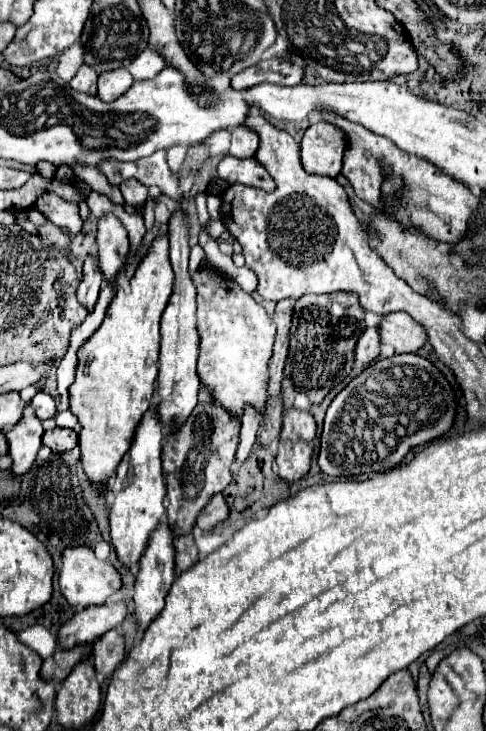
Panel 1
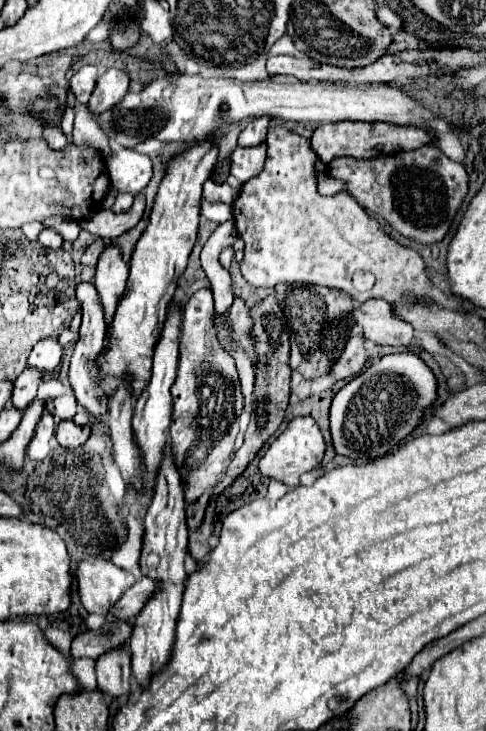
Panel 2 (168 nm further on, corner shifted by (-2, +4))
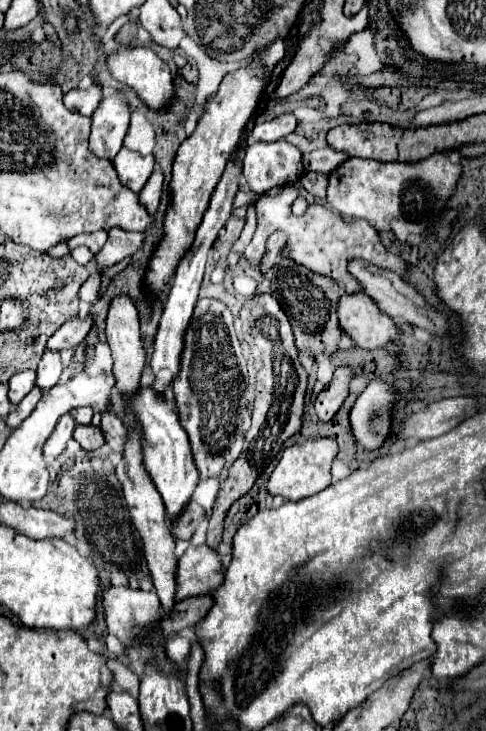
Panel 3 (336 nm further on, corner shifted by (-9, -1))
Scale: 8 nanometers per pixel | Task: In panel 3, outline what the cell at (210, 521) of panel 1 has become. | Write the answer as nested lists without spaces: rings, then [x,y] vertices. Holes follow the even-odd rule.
[[[190,501],[188,507],[184,509],[184,513],[178,517],[178,521],[174,523],[176,527],[172,529],[174,531],[174,537],[180,537],[180,539],[190,539],[196,531],[196,527],[206,519],[206,511],[196,503],[196,501]]]

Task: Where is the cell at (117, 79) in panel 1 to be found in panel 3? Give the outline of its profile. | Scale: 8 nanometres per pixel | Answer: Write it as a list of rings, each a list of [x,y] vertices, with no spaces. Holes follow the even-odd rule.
[[[120,89],[100,101],[98,109],[92,115],[90,135],[90,149],[96,157],[104,157],[110,161],[116,157],[128,131],[130,113],[130,105],[126,103],[124,93]]]

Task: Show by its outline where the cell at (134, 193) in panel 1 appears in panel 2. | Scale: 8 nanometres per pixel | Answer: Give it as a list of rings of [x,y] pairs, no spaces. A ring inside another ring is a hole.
[[[121,148],[113,150],[107,160],[111,182],[119,192],[135,196],[145,190],[151,180],[151,160],[147,154],[141,154],[135,148]]]

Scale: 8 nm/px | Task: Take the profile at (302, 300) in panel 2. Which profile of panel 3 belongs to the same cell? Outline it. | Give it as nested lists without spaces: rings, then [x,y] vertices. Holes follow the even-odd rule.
[[[280,257],[276,265],[268,273],[272,291],[276,293],[278,303],[282,305],[284,313],[288,315],[292,329],[294,329],[294,339],[296,347],[300,353],[308,353],[310,357],[332,357],[338,351],[340,337],[344,335],[340,331],[338,315],[336,315],[336,303],[340,299],[340,287],[336,281],[316,275],[312,271],[306,271],[304,267],[296,265],[290,259]]]

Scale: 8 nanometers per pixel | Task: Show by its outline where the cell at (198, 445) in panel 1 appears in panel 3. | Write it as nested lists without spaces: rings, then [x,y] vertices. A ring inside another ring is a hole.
[[[198,299],[186,333],[182,369],[172,389],[180,425],[188,433],[200,479],[216,477],[226,465],[226,449],[236,435],[242,405],[248,405],[246,375],[246,359],[234,333],[234,317],[230,309],[216,299]]]

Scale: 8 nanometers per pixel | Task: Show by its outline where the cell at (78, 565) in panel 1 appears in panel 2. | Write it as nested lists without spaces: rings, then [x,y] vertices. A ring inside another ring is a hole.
[[[97,558],[95,564],[83,560],[77,568],[79,596],[87,612],[109,616],[113,604],[131,588],[137,580],[131,572],[117,568],[113,562]]]

